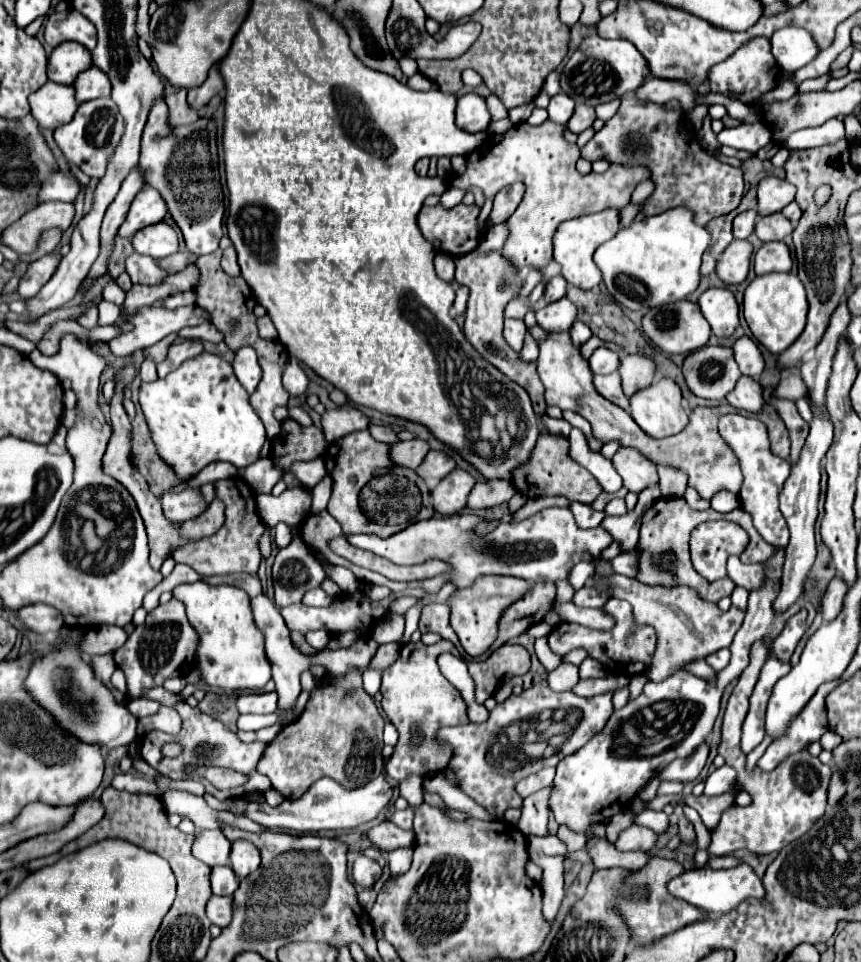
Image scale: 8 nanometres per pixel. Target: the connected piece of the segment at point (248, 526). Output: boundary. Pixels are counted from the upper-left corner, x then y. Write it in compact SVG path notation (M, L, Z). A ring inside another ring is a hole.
M242 479L214 481L214 489L216 489L216 497L224 501L226 507L224 525L210 537L202 537L198 541L186 541L172 553L172 559L176 563L186 563L194 567L200 575L226 575L236 571L256 573L262 561L258 539L264 533L264 523L256 513L256 493Z

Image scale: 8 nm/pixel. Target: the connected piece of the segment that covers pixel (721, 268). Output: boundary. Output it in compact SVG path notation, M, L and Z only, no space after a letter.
M732 241L726 247L716 265L716 273L724 285L738 285L746 279L750 271L750 257L752 245L748 241Z

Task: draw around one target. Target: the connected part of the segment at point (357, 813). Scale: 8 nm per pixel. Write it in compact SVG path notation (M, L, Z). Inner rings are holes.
M378 775L370 783L356 789L346 789L340 783L334 783L334 779L322 777L300 799L284 799L278 807L250 801L246 807L246 815L258 825L270 829L272 827L290 829L296 833L316 833L322 829L352 829L378 817L378 813L388 805L390 797L392 797L392 787L384 779L384 775Z

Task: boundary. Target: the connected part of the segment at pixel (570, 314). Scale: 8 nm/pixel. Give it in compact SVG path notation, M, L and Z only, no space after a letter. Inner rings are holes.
M562 297L560 301L548 303L542 309L536 311L536 321L542 329L546 331L568 331L572 327L572 323L576 321L576 305L568 299Z

